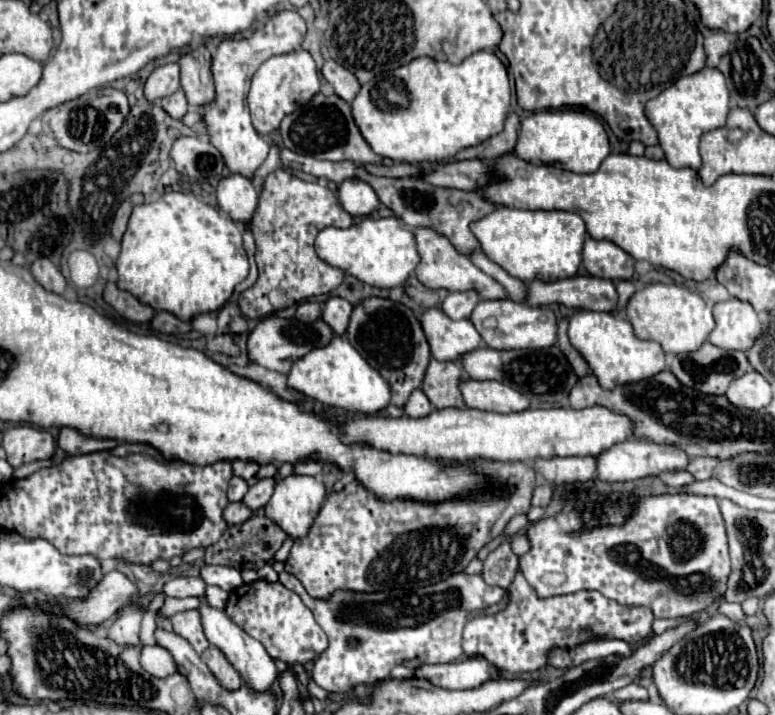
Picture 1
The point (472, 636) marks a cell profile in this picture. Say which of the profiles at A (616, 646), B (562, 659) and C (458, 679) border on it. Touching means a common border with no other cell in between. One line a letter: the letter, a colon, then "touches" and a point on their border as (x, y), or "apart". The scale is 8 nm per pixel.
A: touches (604, 638)
B: touches (554, 648)
C: touches (485, 660)

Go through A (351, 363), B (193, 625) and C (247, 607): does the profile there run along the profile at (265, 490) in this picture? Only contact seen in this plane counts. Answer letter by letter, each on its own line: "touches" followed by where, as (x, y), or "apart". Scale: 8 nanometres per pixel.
A: apart
B: apart
C: apart

